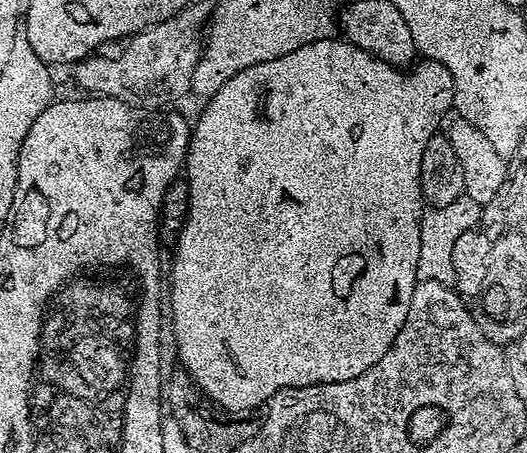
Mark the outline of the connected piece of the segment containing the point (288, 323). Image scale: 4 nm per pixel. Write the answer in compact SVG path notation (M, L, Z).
M332 37L313 41L309 45L301 45L301 49L293 49L293 53L285 53L285 57L273 61L261 61L257 65L249 65L249 69L241 69L221 89L217 89L215 95L206 100L203 112L199 120L194 120L191 128L191 140L187 146L187 162L185 164L185 178L189 189L189 209L187 217L183 220L183 232L179 234L178 243L174 244L175 256L171 259L171 271L169 267L169 327L175 330L175 347L179 350L179 359L182 370L191 377L192 384L199 387L208 395L210 402L216 407L222 407L224 411L232 413L251 413L254 407L262 408L274 395L286 387L308 387L309 385L321 385L322 383L336 383L337 381L353 381L353 377L361 377L393 345L397 333L401 333L401 325L405 325L405 317L409 313L409 301L413 297L413 289L417 282L417 261L421 257L421 231L422 219L425 212L425 202L421 181L421 156L424 154L425 145L440 130L441 116L439 110L445 106L447 99L455 99L455 82L453 77L441 65L432 59L423 59L407 69L390 67L385 61L376 59L373 55L362 51L359 47L347 41L343 37Z

